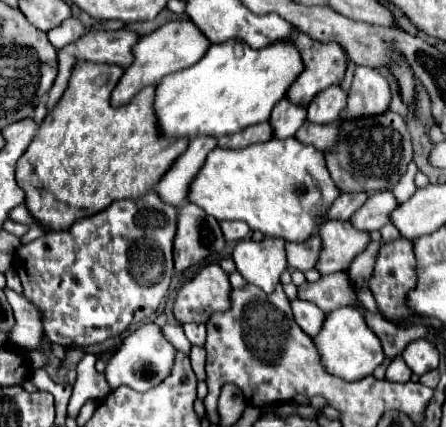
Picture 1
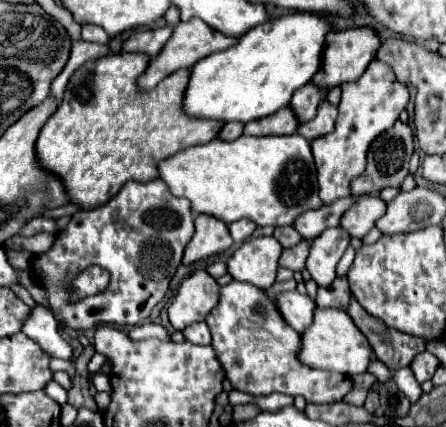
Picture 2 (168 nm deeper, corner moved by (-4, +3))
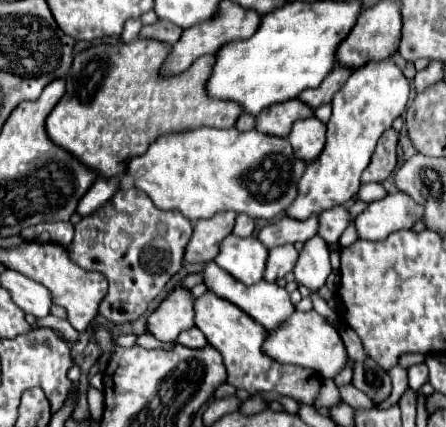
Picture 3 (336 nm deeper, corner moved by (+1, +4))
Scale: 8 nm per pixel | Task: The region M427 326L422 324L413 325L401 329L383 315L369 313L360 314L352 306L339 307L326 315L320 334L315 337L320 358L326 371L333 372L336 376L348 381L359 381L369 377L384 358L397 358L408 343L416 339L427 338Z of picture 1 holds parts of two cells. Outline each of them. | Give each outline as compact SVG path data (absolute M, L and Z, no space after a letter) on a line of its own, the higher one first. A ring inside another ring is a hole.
M352 306L339 307L326 315L320 334L315 337L320 358L326 371L348 381L359 381L369 377L385 360L382 342L376 333L365 323L365 317Z
M365 311L363 316L365 317L365 323L372 328L372 331L377 335L377 339L382 342L382 348L387 358L397 358L397 356L401 356L408 343L414 342L416 339L427 338L426 325L417 324L401 329L383 315Z

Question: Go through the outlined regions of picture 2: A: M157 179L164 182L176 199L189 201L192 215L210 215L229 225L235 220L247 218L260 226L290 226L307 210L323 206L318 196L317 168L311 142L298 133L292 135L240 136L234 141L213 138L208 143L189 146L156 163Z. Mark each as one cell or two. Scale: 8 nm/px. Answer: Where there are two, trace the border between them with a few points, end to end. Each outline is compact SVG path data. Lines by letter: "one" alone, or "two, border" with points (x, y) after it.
A: one

